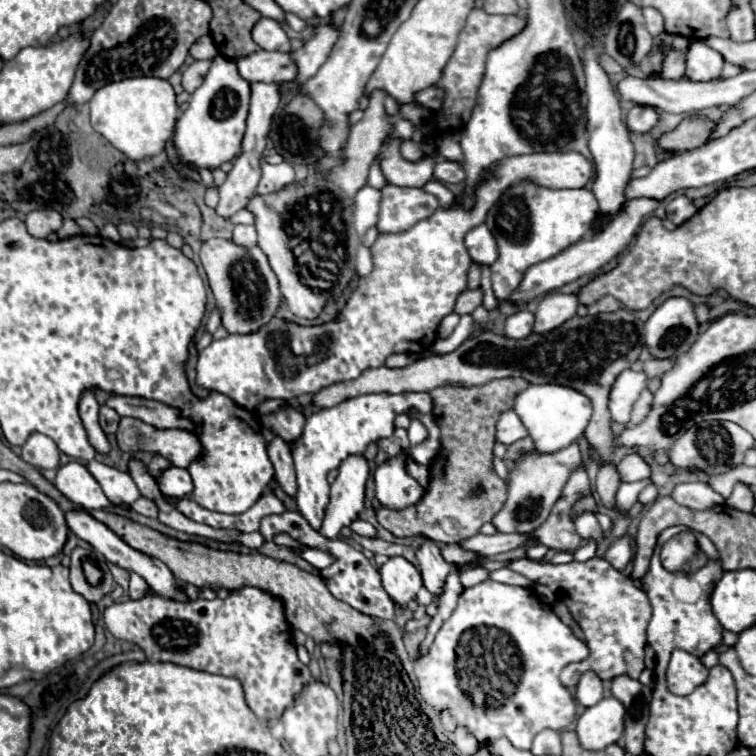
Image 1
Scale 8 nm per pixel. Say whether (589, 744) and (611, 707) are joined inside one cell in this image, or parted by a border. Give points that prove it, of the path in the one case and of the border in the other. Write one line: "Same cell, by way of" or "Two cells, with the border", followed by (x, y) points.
Same cell, by way of (605, 727)

